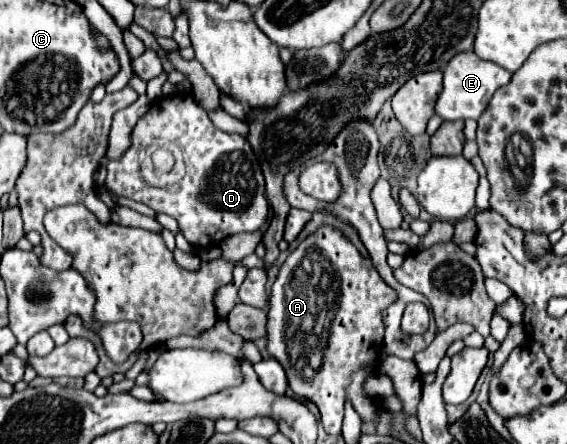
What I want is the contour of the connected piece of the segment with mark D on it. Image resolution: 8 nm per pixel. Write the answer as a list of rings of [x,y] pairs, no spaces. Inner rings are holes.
[[[171,95],[151,103],[149,111],[137,121],[131,141],[129,153],[121,157],[115,169],[103,159],[103,167],[107,169],[105,185],[121,197],[145,203],[157,213],[171,215],[193,247],[209,249],[231,235],[257,231],[267,223],[269,203],[265,197],[265,181],[255,153],[249,149],[249,141],[237,133],[229,135],[219,131],[191,95]],[[157,139],[181,145],[187,167],[185,177],[167,187],[151,187],[139,173],[141,153]],[[205,191],[211,191],[211,199],[205,199]]]

